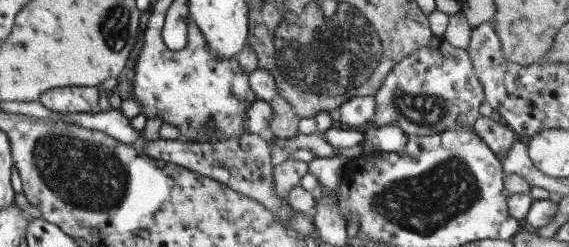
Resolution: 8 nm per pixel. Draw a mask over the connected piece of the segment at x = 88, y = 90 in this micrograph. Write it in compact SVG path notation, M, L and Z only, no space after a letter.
M65 86L45 90L38 99L43 106L62 114L77 114L95 110L98 100L96 87Z

